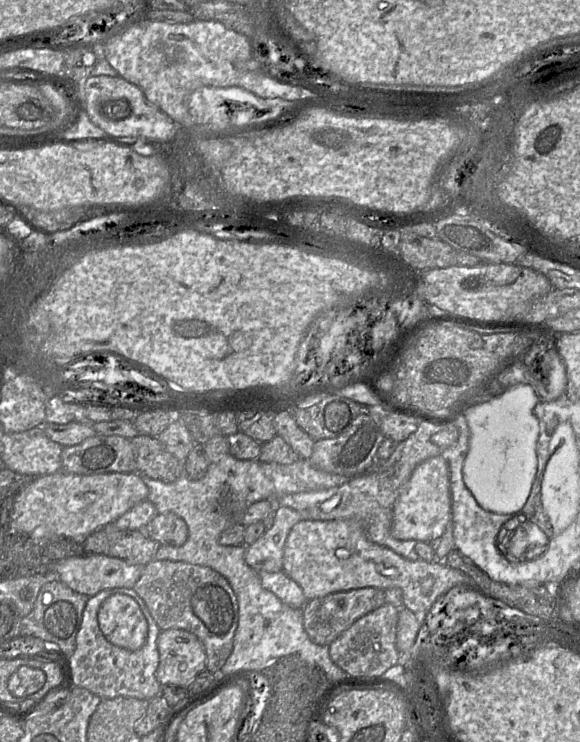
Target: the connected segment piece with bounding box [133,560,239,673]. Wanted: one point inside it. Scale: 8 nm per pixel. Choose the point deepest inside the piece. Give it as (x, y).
(178, 595)

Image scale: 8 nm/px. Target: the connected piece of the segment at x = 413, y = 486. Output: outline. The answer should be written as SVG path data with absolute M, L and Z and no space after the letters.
M439 455L420 463L412 472L394 504L390 533L397 540L432 543L449 527L451 527L450 471L446 460Z

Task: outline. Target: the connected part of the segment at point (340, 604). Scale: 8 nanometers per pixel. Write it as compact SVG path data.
M361 588L315 598L308 601L302 609L304 629L314 643L329 646L355 621L384 604L385 592L378 588Z

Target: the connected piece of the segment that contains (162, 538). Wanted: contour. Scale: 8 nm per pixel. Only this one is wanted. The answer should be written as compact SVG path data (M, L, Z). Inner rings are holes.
M157 514L143 529L137 529L137 530L143 531L145 536L165 546L181 546L188 539L187 524L183 519L174 514Z

